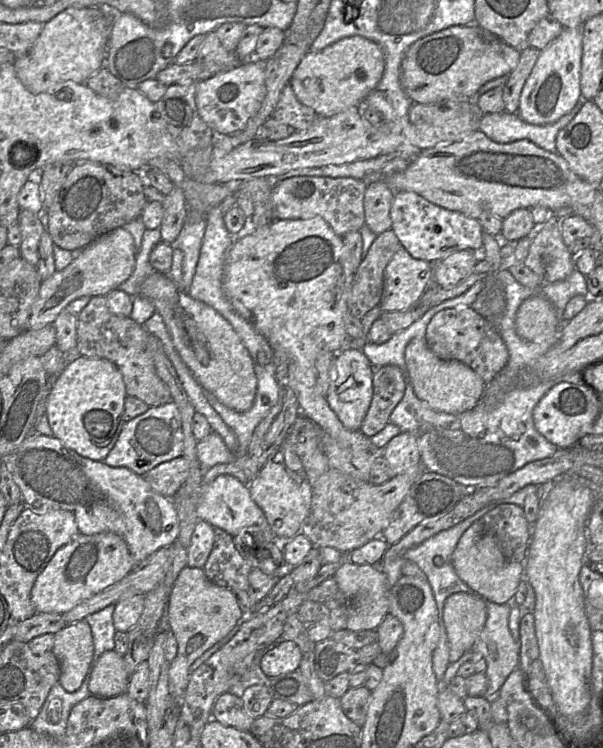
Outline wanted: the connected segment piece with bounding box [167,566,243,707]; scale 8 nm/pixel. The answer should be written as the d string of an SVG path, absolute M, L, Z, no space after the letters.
M186 566L179 573L167 604L167 628L177 640L178 650L174 660L169 663L169 691L176 703L181 707L190 678L190 666L204 652L223 639L238 623L243 620L243 609L234 592L211 583L206 577L203 568Z

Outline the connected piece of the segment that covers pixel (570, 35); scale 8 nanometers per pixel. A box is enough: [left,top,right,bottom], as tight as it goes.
[517,26,582,125]

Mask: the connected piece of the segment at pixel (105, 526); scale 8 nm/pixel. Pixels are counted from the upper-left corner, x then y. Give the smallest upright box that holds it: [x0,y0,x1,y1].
[1,432,179,563]

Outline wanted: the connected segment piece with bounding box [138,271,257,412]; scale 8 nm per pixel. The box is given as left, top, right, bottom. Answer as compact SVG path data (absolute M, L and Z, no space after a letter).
M154 271L141 283L138 296L148 298L155 311L162 316L174 348L198 384L228 408L237 412L248 411L253 405L257 391L254 361L230 323L214 308L182 291L167 273Z

